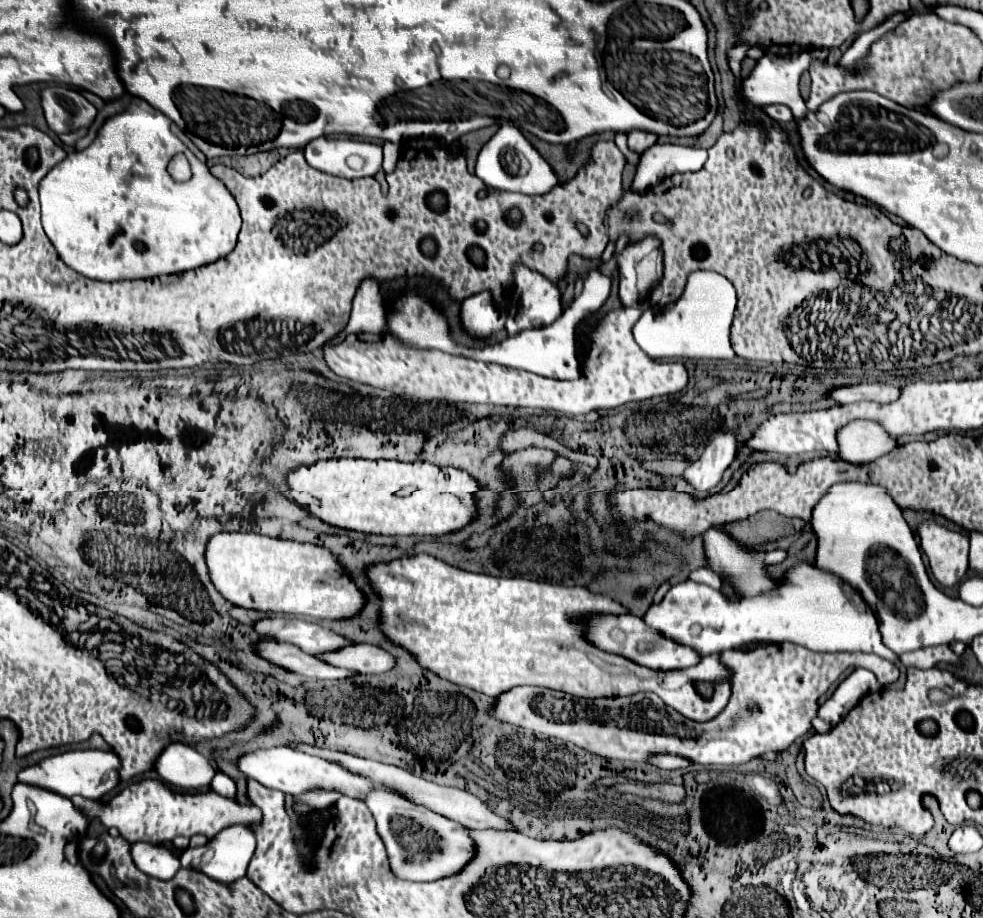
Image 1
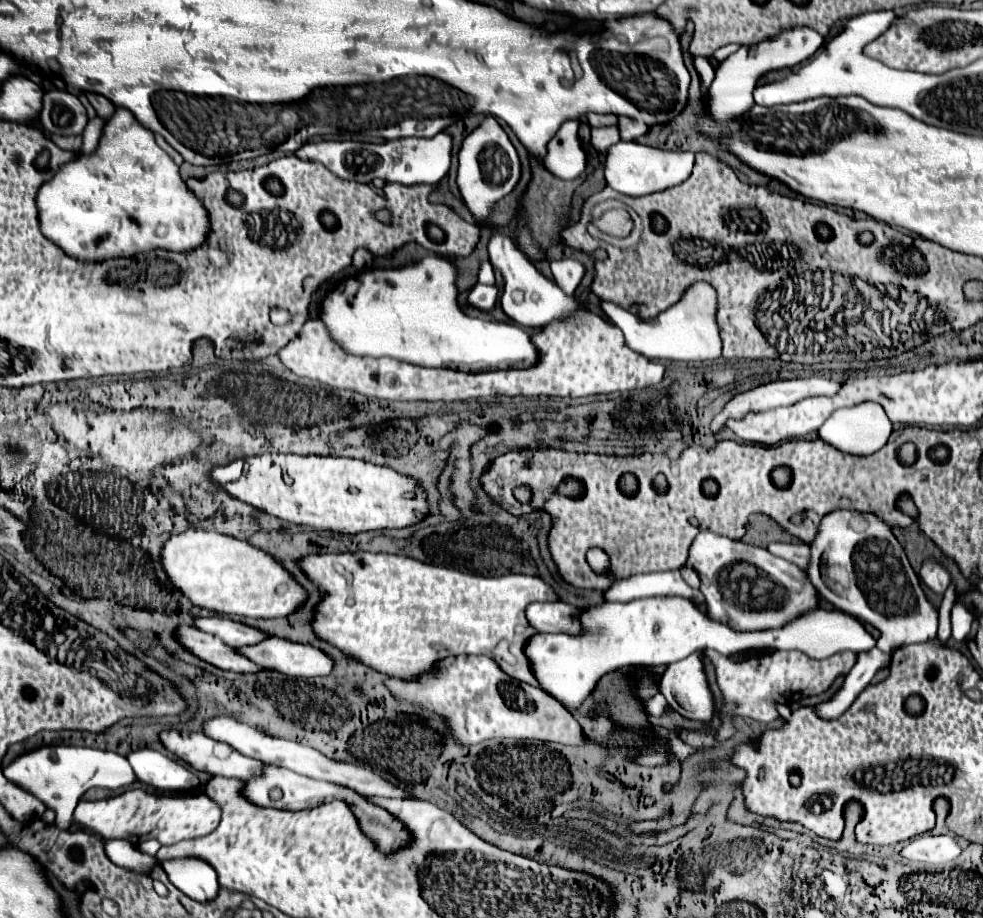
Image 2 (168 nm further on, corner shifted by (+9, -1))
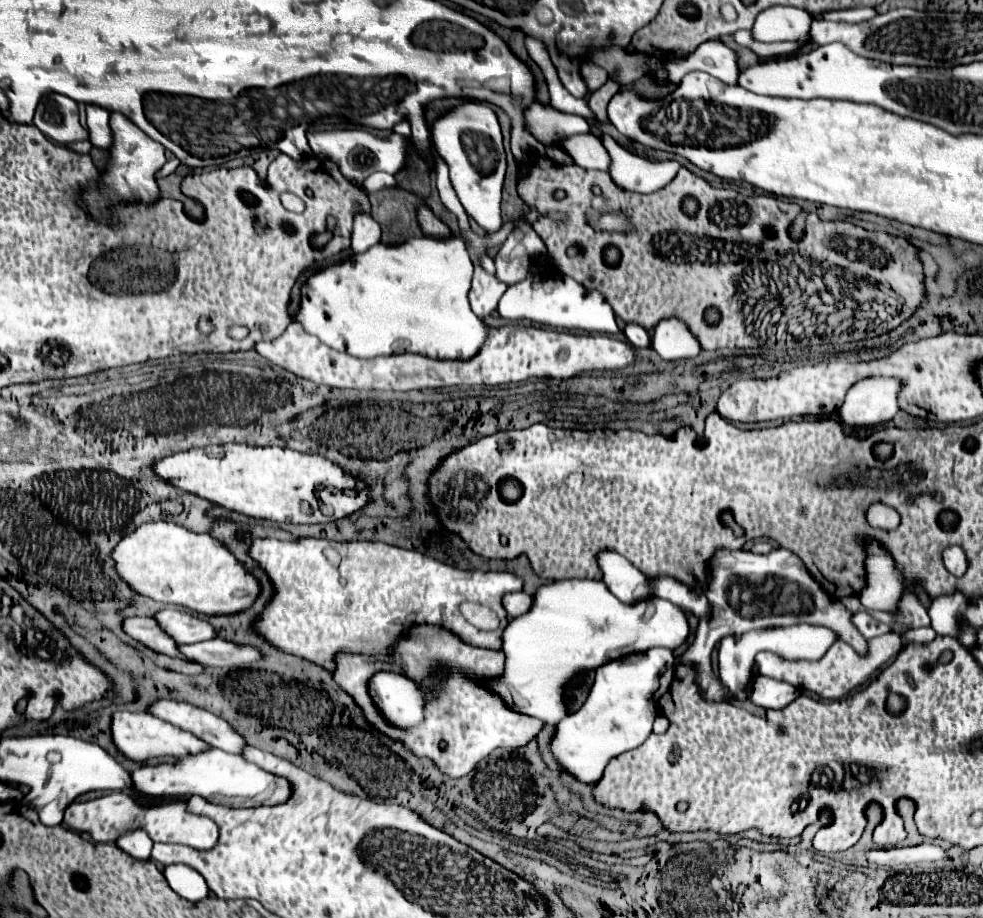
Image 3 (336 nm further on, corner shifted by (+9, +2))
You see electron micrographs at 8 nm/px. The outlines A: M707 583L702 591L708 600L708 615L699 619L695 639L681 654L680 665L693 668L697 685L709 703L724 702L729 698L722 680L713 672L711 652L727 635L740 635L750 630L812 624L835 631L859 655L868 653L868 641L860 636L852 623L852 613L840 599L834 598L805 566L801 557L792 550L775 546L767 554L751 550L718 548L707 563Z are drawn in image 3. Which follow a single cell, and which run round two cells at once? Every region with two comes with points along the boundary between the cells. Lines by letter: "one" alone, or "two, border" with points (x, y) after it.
A: one

